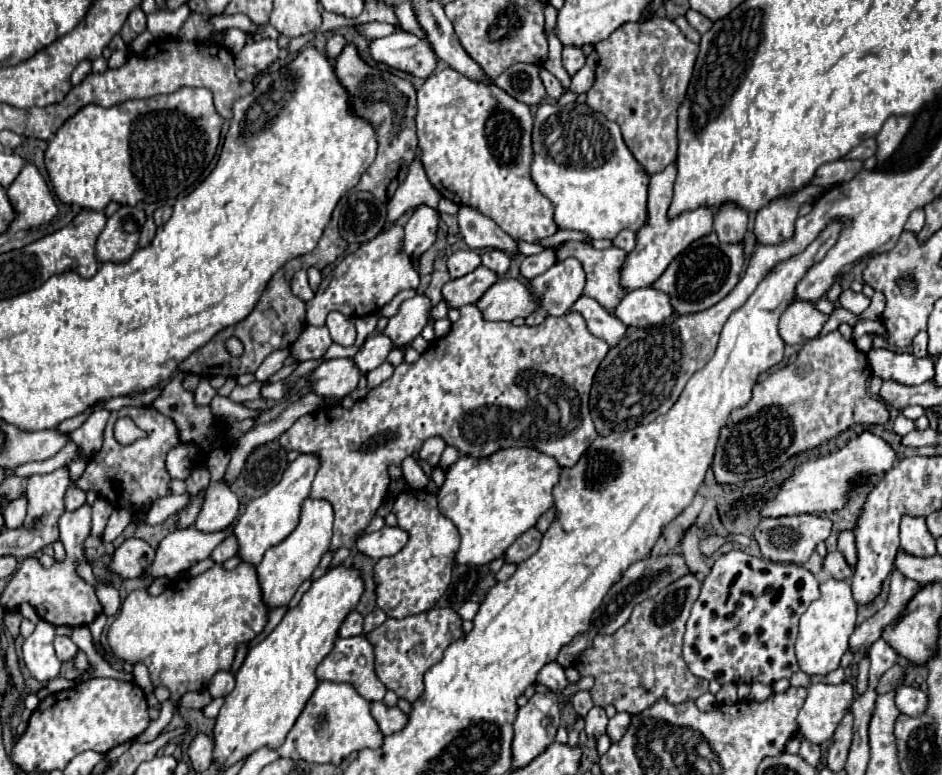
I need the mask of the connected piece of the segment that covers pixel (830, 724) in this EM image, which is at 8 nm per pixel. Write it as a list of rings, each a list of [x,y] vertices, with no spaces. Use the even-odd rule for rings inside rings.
[[[849,682],[829,686],[829,684],[811,684],[807,700],[797,714],[797,732],[811,744],[827,742],[841,716],[851,708],[853,686]]]

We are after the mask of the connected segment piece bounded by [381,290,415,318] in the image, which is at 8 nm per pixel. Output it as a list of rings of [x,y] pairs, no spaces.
[[[405,290],[405,292],[397,294],[397,296],[391,300],[391,304],[387,304],[387,306],[381,310],[381,316],[385,316],[385,318],[391,318],[391,316],[395,316],[395,314],[399,312],[399,306],[401,306],[401,302],[403,302],[403,300],[407,300],[407,298],[413,298],[413,296],[415,296],[415,290]]]

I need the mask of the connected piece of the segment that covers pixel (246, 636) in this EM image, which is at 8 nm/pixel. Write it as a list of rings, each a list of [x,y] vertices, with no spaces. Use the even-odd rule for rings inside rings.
[[[239,564],[235,570],[223,570],[221,566],[213,566],[207,572],[203,572],[197,578],[179,578],[173,584],[169,584],[159,596],[151,596],[145,588],[133,590],[121,604],[119,616],[107,630],[107,644],[113,650],[113,654],[129,664],[143,662],[149,670],[149,678],[153,688],[159,688],[161,684],[169,688],[171,700],[163,702],[161,714],[155,722],[149,724],[149,728],[137,736],[139,742],[151,742],[155,740],[163,728],[171,722],[175,704],[179,698],[193,690],[205,690],[209,680],[219,670],[229,670],[237,644],[253,640],[267,624],[269,608],[261,600],[261,588],[257,582],[255,568],[249,564]]]

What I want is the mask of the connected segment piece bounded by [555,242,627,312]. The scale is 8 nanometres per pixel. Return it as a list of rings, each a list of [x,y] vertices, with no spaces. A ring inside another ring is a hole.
[[[563,242],[557,250],[555,250],[557,262],[563,262],[565,258],[577,258],[585,270],[587,282],[583,288],[583,296],[595,298],[605,310],[615,310],[615,306],[621,302],[621,298],[627,294],[625,288],[621,286],[621,266],[627,258],[627,252],[621,248],[607,248],[607,250],[595,250],[593,246],[587,246],[583,242]]]

